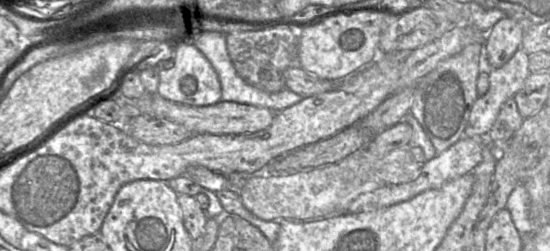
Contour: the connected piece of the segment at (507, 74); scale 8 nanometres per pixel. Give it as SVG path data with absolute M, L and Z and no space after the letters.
M520 47L503 66L489 70L489 88L473 103L464 136L487 136L503 103L522 89L525 79L530 74L529 57Z

